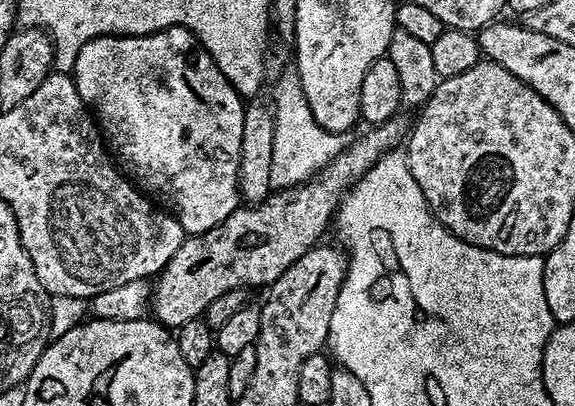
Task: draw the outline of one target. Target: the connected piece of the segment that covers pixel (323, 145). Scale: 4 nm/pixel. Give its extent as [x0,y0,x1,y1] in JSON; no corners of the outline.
[270,83,345,189]

